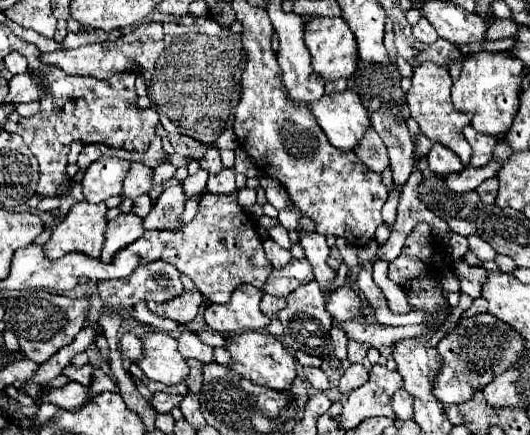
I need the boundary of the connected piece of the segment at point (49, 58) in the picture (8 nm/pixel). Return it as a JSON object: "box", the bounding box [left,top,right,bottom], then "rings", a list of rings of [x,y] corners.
{"box":[43,16,247,142],"rings":[[[209,16],[197,18],[189,26],[179,24],[159,24],[145,22],[135,32],[125,34],[117,40],[107,40],[103,44],[87,44],[77,50],[61,50],[43,54],[43,62],[51,66],[59,66],[65,74],[73,76],[111,76],[115,72],[129,72],[133,68],[141,68],[141,74],[147,82],[147,96],[151,100],[151,108],[159,114],[159,122],[167,132],[179,132],[199,142],[215,142],[225,128],[233,126],[233,110],[241,98],[241,74],[247,62],[247,54],[241,48],[241,34],[233,34],[231,30],[223,30],[223,26],[215,24]]]}

